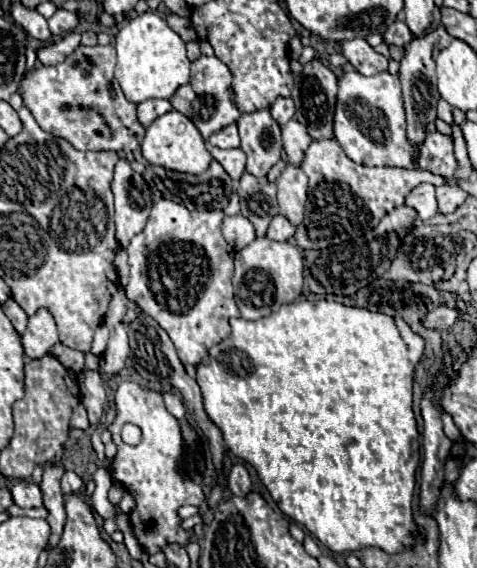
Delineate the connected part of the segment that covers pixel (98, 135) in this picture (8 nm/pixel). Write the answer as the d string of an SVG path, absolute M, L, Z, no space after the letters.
M113 45L101 47L77 47L75 53L67 57L67 61L55 65L55 67L41 67L33 69L25 75L21 81L21 95L27 109L33 113L41 129L55 137L67 139L75 149L79 151L115 151L125 153L133 151L141 145L145 127L137 119L137 105L127 101L117 79L115 79L115 49Z

